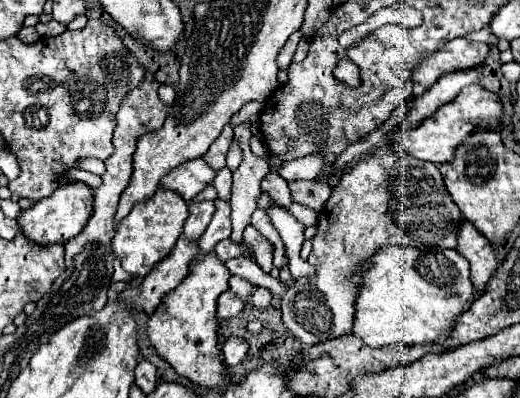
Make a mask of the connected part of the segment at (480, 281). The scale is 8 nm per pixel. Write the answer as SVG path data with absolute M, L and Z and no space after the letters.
M467 220L461 222L457 242L459 242L457 250L471 264L471 280L475 282L475 290L483 292L487 280L493 276L493 272L499 266L499 262L495 258L495 248Z

